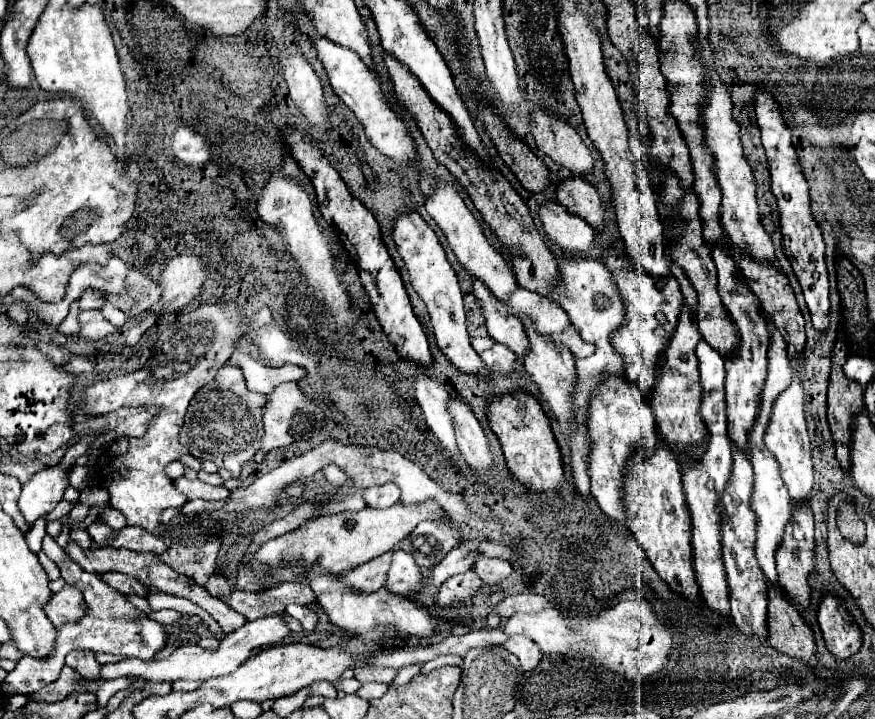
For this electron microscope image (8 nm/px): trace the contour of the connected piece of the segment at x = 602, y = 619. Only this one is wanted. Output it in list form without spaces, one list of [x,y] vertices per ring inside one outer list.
[[[643,599],[621,601],[611,609],[601,611],[595,617],[565,619],[557,609],[543,609],[537,613],[515,613],[503,625],[503,633],[525,635],[533,639],[543,653],[563,653],[563,655],[581,655],[593,659],[599,665],[607,665],[621,677],[627,679],[647,679],[655,671],[661,671],[667,663],[671,635],[659,623],[651,605]]]

